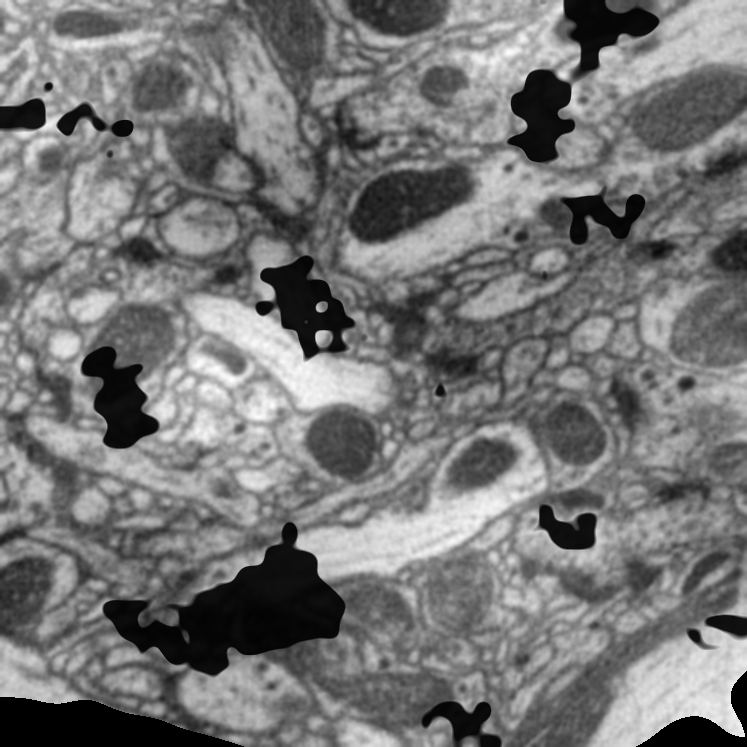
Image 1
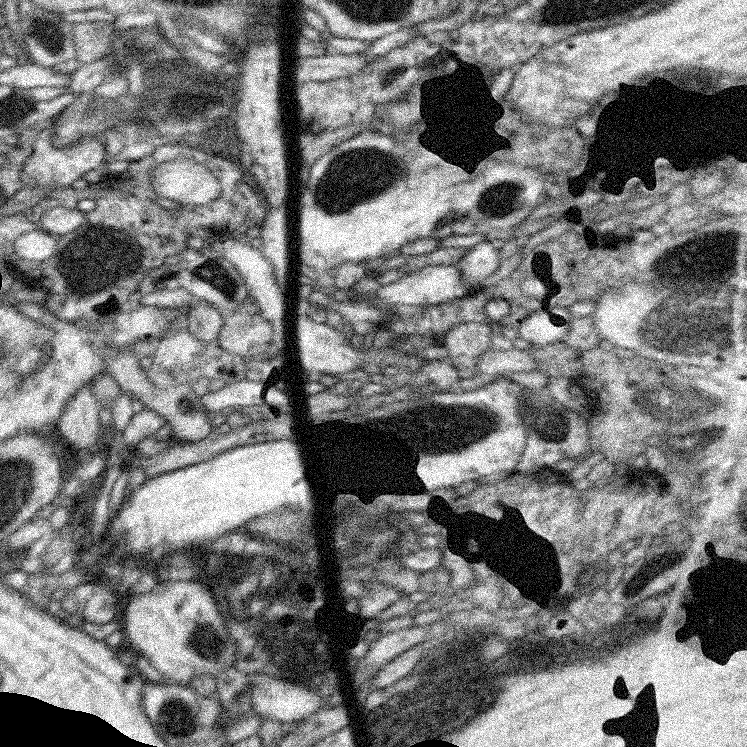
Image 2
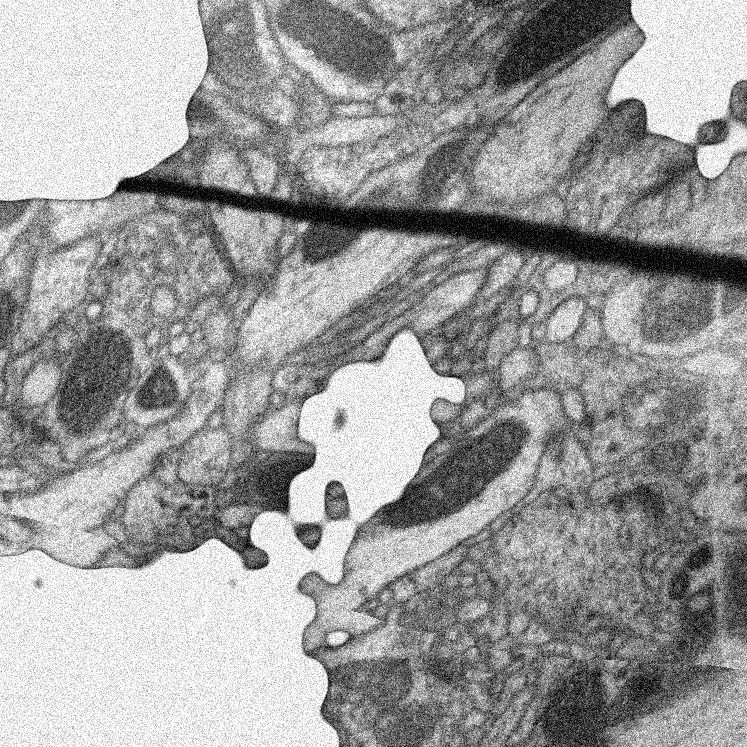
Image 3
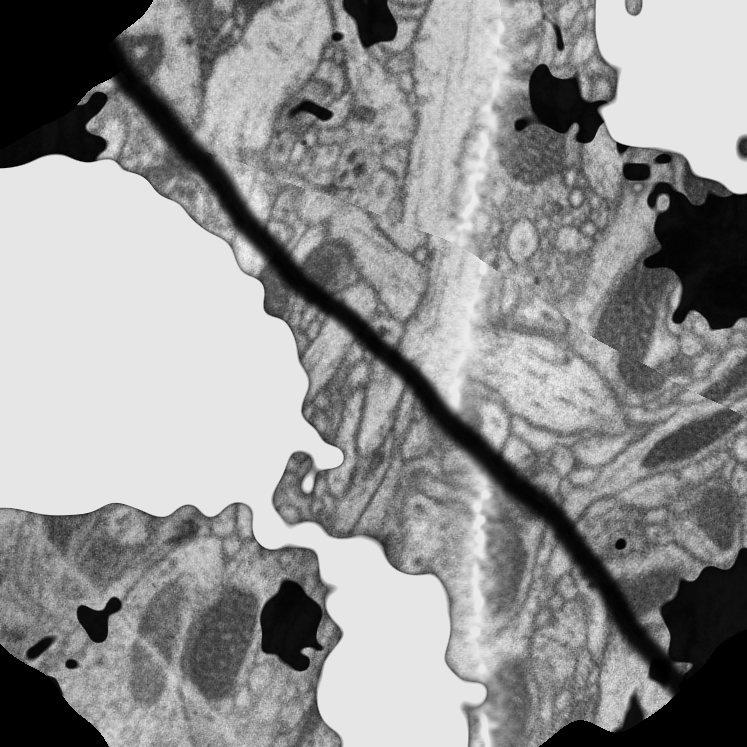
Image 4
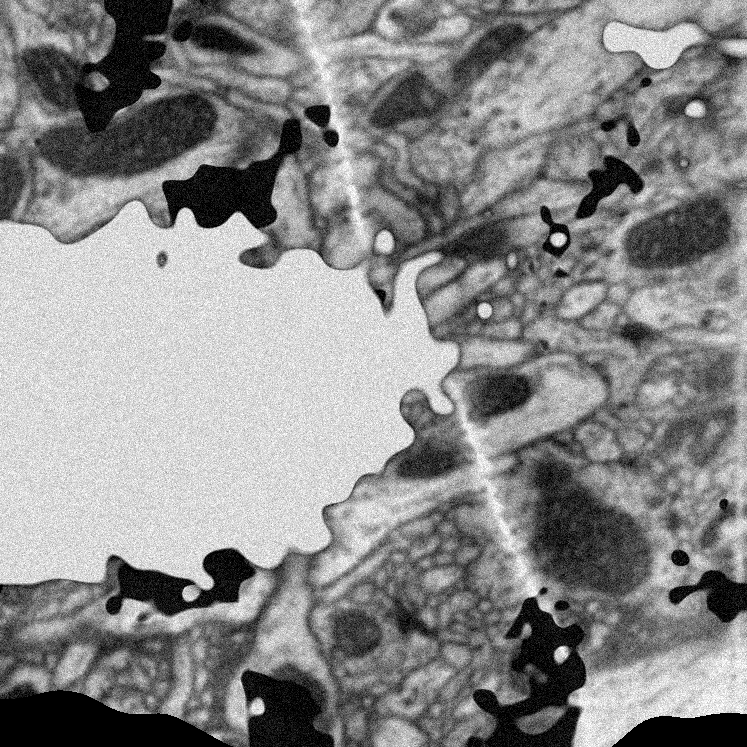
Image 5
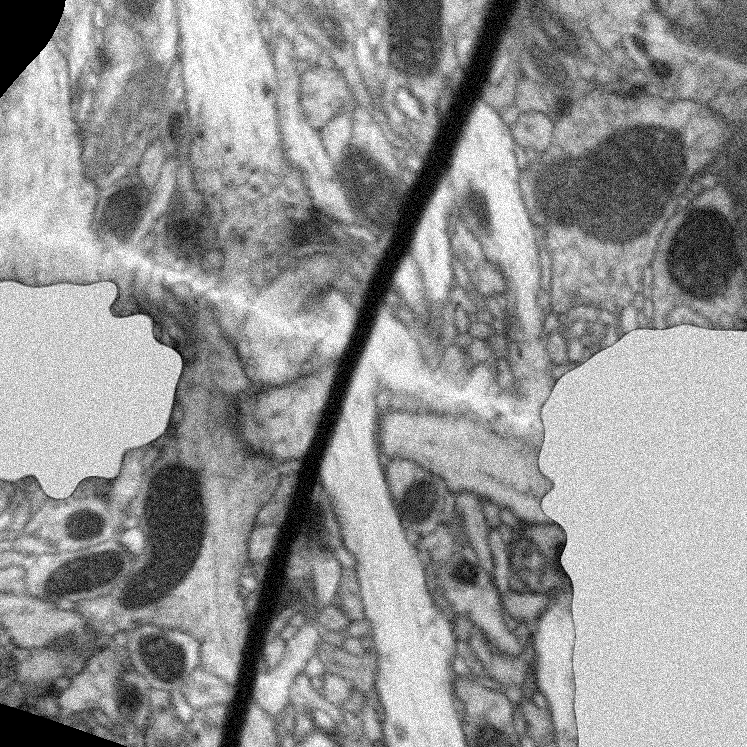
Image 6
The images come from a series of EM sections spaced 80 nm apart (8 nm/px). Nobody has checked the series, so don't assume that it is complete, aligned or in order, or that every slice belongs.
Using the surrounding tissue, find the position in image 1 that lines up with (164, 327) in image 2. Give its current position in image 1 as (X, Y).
(174, 423)

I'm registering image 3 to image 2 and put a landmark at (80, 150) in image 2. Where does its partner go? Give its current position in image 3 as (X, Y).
(84, 232)

